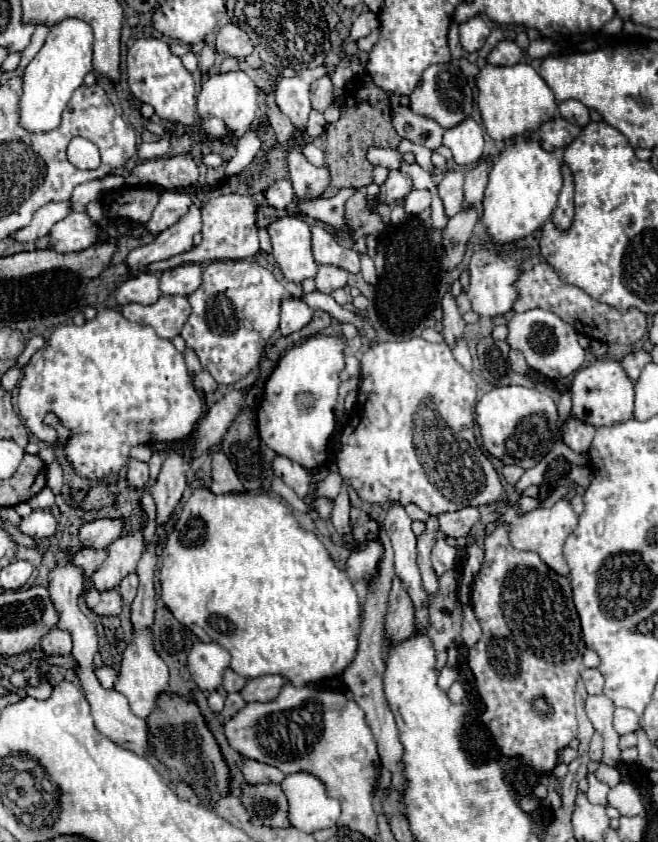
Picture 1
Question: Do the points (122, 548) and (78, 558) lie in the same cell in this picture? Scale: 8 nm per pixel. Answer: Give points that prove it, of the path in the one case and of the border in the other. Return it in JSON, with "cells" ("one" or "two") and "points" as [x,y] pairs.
{"cells":"two","points":[[87,579],[103,564],[103,561],[106,559],[106,550]]}

